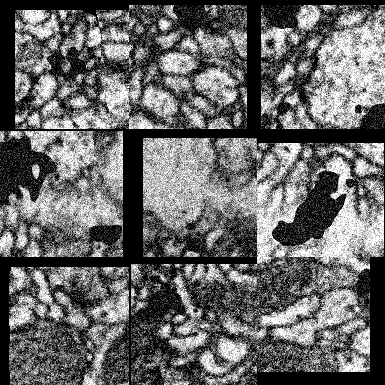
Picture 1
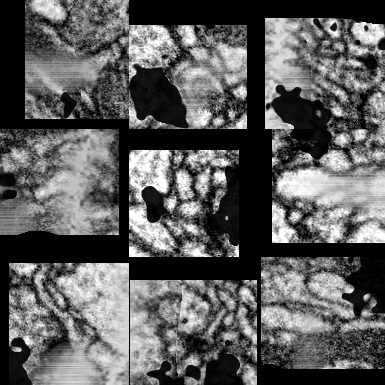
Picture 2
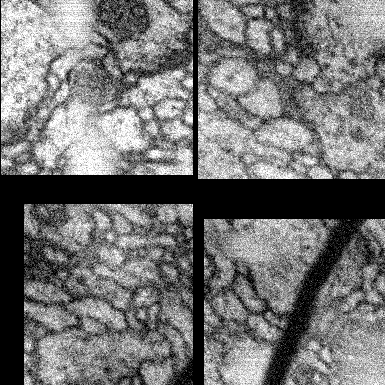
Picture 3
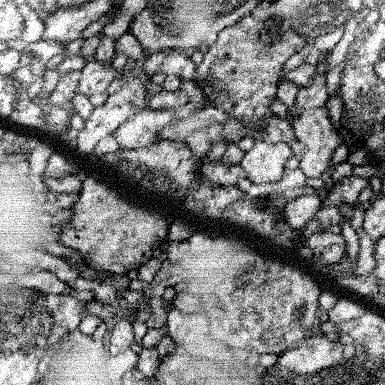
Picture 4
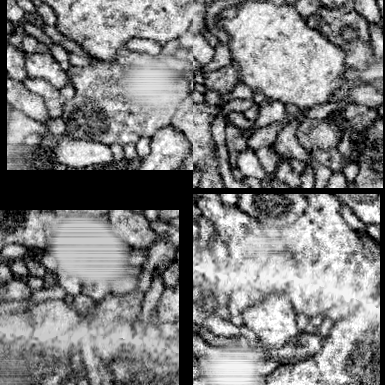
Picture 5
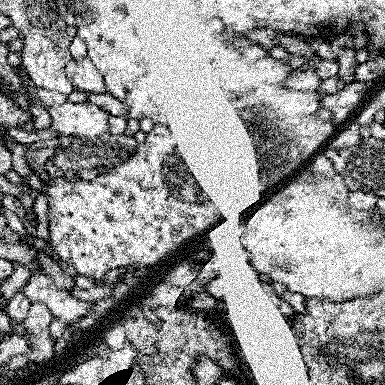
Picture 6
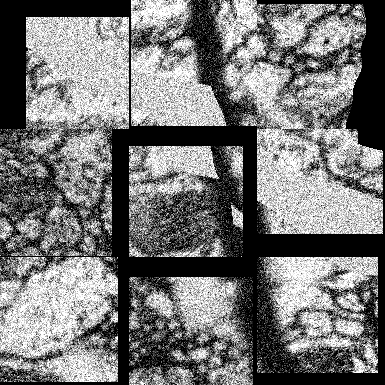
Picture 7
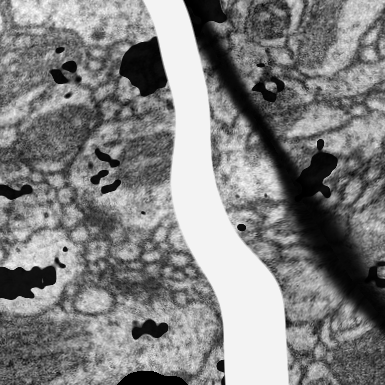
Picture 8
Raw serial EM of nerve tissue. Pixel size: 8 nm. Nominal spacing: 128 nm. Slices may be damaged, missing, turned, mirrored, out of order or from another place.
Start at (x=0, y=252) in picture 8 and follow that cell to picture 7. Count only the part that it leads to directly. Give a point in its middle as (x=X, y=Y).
(x=3, y=295)

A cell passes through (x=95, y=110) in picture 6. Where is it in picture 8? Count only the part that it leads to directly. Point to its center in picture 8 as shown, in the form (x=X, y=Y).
(x=323, y=117)

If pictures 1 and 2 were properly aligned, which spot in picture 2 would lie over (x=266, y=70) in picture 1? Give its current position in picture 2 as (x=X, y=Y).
(x=224, y=81)

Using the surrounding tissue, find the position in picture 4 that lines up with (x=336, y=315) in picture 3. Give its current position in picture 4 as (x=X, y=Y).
(x=53, y=277)

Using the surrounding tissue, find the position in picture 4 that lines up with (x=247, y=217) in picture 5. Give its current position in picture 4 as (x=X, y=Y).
(x=329, y=32)

